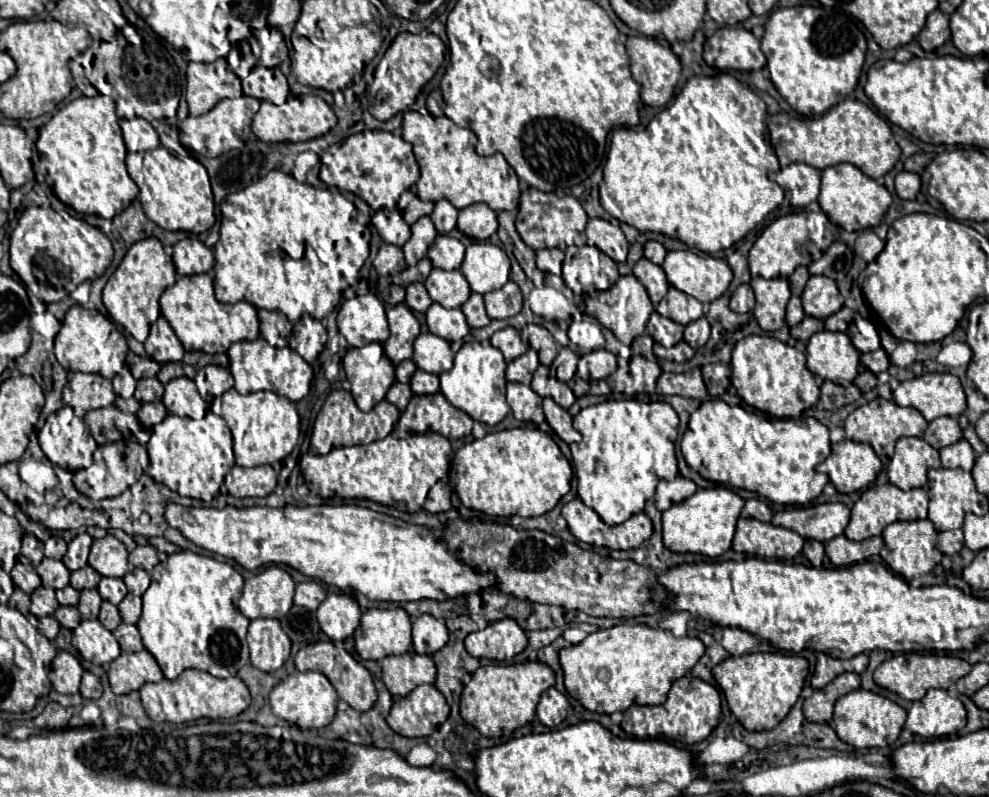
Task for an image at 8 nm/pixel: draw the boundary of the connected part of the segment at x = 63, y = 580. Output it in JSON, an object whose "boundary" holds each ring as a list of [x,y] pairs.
{"boundary":[[[44,558],[36,570],[42,578],[42,586],[46,586],[46,588],[58,590],[58,588],[68,586],[68,582],[70,582],[70,570],[60,560]]]}

